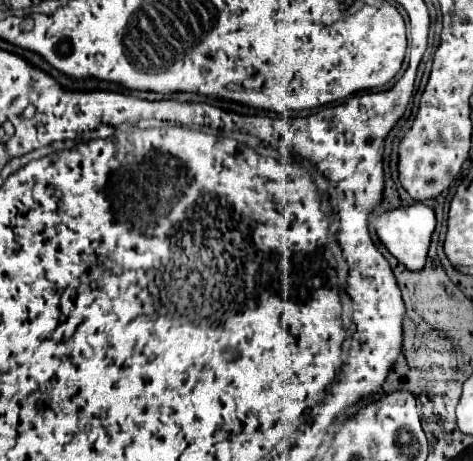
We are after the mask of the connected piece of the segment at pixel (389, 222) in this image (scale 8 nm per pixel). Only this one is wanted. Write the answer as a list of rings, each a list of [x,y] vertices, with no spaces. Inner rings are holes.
[[[415,203],[415,205],[409,205],[409,207],[401,207],[401,209],[389,211],[389,213],[381,215],[377,219],[377,223],[375,223],[375,231],[377,231],[379,239],[381,239],[381,243],[409,271],[421,271],[425,267],[425,263],[427,263],[427,249],[431,245],[433,229],[435,229],[433,209],[423,205],[423,203]]]

